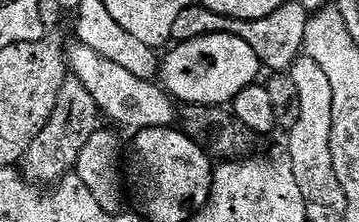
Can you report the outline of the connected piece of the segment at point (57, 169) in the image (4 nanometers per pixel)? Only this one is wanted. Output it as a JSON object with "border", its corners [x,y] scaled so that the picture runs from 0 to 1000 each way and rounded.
{"border":[[[201,333],[187,338],[178,387],[167,387],[167,423],[156,423],[156,477],[145,477],[134,550],[117,572],[111,604],[100,604],[56,725],[61,788],[117,838],[139,838],[170,811],[214,743],[223,676],[234,676],[245,622],[256,622],[256,604],[276,590],[273,541],[279,545],[279,509],[267,441],[245,423],[234,369],[223,369]]]}

